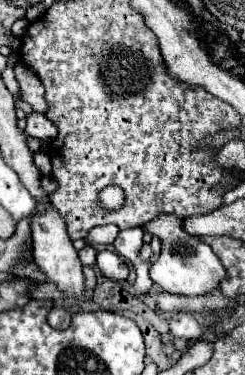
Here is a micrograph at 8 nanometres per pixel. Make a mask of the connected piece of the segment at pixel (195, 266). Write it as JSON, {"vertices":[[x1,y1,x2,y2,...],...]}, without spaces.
{"vertices":[[182,227,176,231,174,239,162,243,162,253,150,267,150,279,154,281,154,285,174,295,204,295,218,289,226,279,226,269,214,255,212,247,200,241,200,237,188,235]]}

